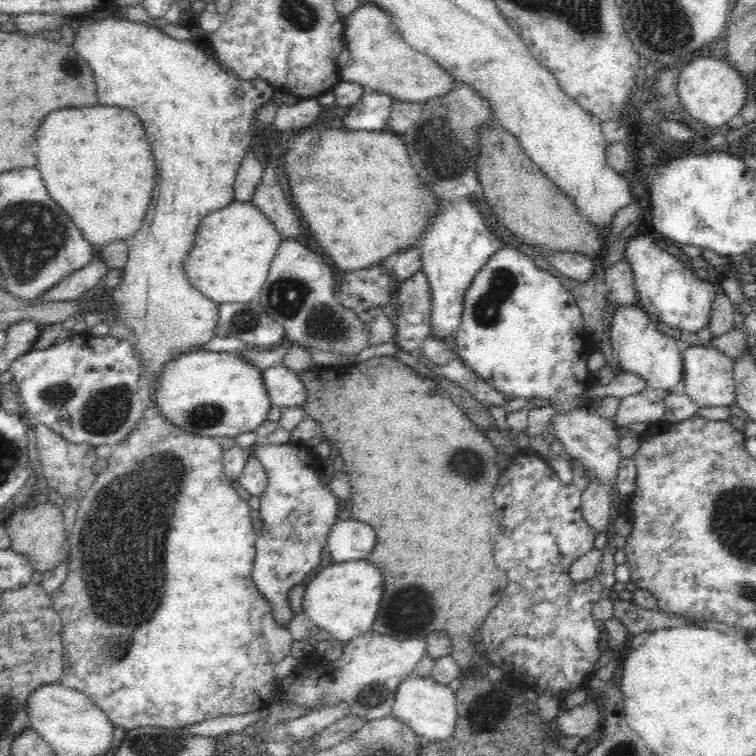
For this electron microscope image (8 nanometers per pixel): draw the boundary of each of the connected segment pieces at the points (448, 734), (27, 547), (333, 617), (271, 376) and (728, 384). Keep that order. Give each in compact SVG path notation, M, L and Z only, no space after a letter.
M416 675L406 678L396 690L391 716L430 744L450 741L455 736L460 715L456 695L448 685L438 684L430 675L425 678Z
M51 502L39 504L35 508L16 508L4 525L11 540L9 548L25 555L32 565L33 572L52 571L65 560L64 516L62 510Z
M364 560L330 562L307 583L303 592L301 610L311 623L329 632L334 642L348 643L371 630L382 596L382 574Z
M282 363L262 370L262 381L272 405L284 407L301 406L305 399L305 390L298 381L296 372Z
M689 346L681 352L683 360L684 388L686 394L699 407L729 406L735 402L735 384L733 378L734 362L715 348Z

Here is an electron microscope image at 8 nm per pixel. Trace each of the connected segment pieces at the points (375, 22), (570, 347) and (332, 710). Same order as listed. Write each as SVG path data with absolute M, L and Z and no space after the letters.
M361 4L343 18L342 39L349 52L349 61L339 69L342 81L355 82L365 90L382 91L393 100L424 103L446 94L455 80L428 55L404 42L390 17L376 5Z
M507 240L506 243L488 260L488 263L474 276L474 280L470 283L468 290L464 294L464 302L462 302L462 316L456 327L454 338L451 339L451 347L456 355L466 366L468 366L476 375L480 376L486 383L492 385L496 390L500 391L506 398L532 398L535 396L541 401L552 402L555 404L555 411L567 411L568 409L577 407L578 405L590 406L588 402L581 402L579 394L586 390L592 383L591 374L588 374L586 363L590 358L591 351L588 348L588 339L584 330L584 321L581 309L578 307L576 300L572 297L571 292L564 288L561 280L540 270L536 266L533 258L527 252L520 252L514 248Z
M336 701L320 709L308 712L306 716L290 719L286 726L286 733L292 735L295 741L308 740L330 726L351 714L346 701Z

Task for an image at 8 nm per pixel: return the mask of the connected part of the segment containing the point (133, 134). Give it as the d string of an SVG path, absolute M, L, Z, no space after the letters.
M84 106L50 112L36 130L36 168L40 170L44 186L50 198L60 204L60 208L68 214L76 228L80 228L82 236L93 247L102 249L112 242L126 241L135 236L150 206L150 192L156 184L156 162L152 158L150 144L144 140L144 128L140 124L140 119L127 108Z

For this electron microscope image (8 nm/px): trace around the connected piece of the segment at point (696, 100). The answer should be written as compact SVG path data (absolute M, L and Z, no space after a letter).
M699 57L684 66L678 73L676 92L678 102L686 114L690 114L690 118L702 122L703 126L713 131L722 131L722 127L732 121L741 110L746 98L745 86L738 73L731 64L716 57Z

